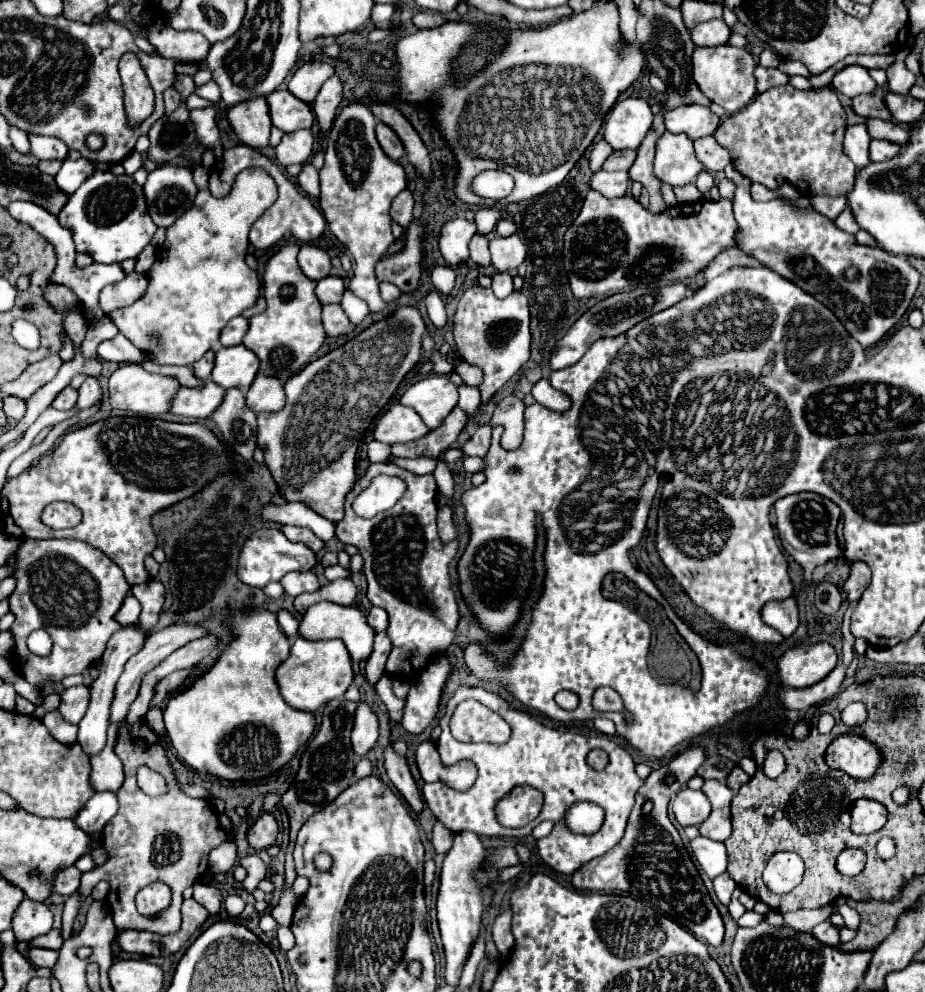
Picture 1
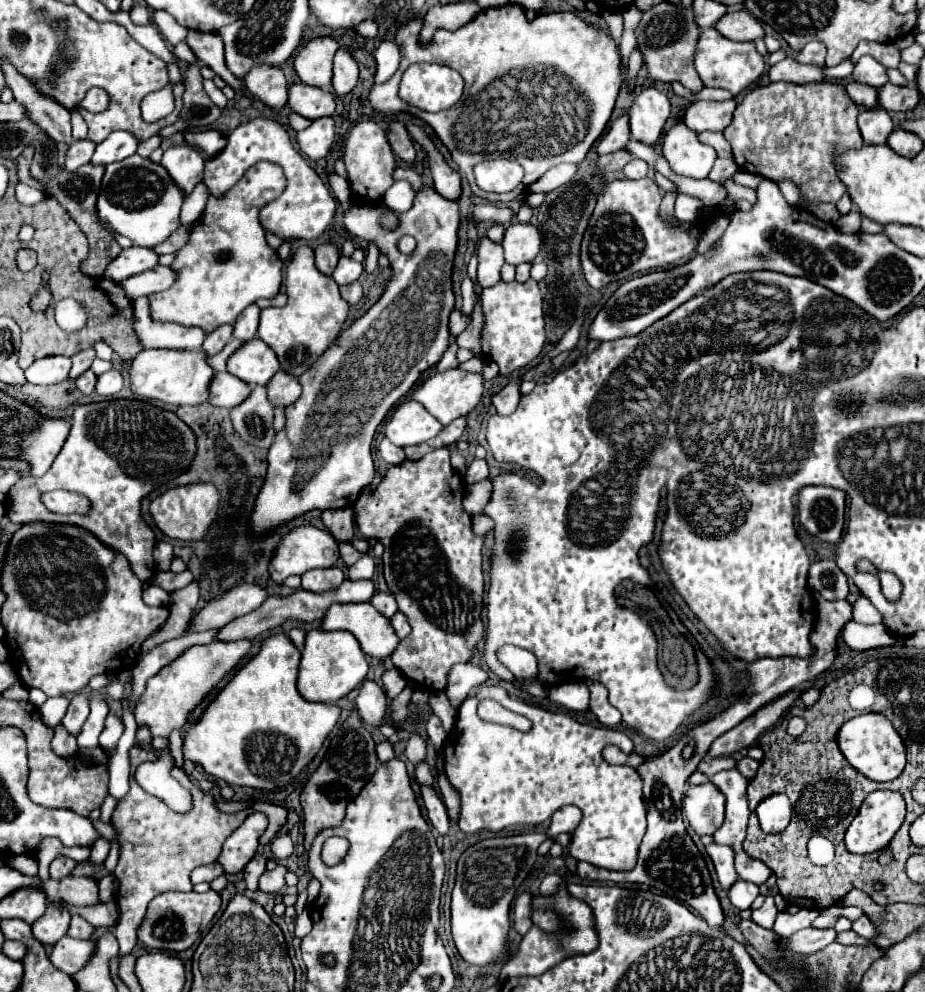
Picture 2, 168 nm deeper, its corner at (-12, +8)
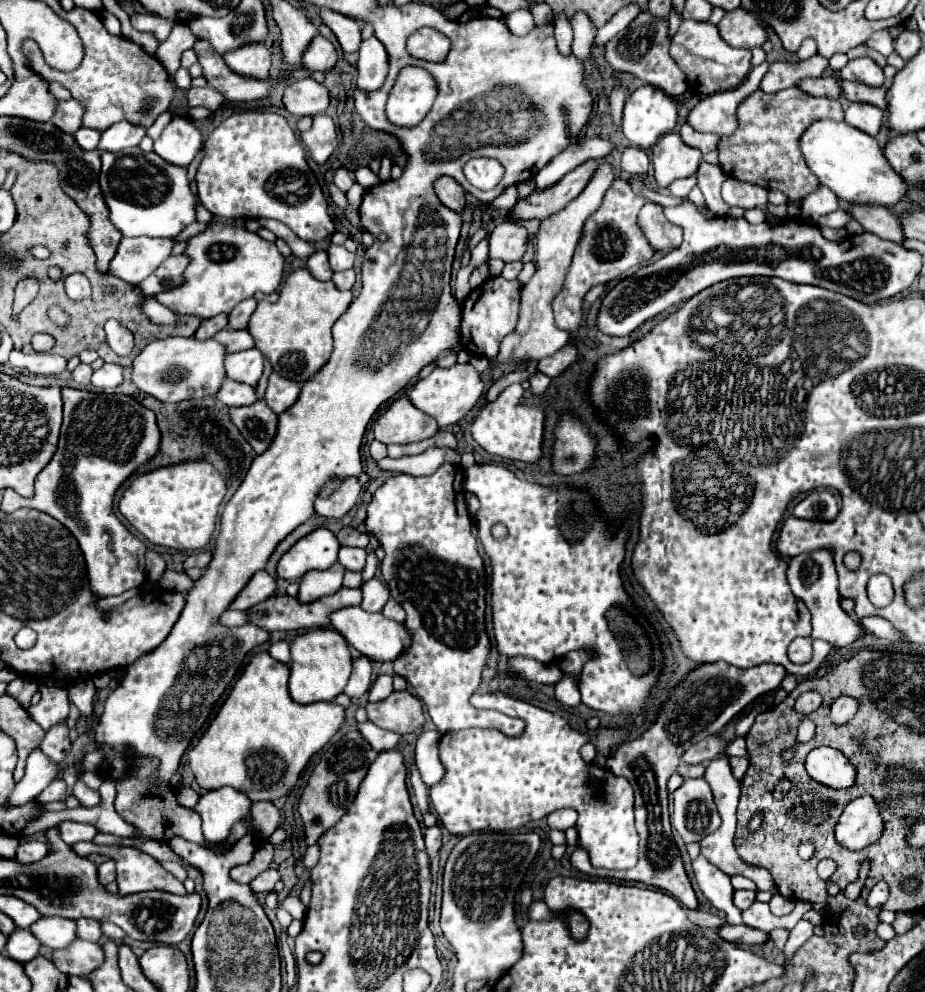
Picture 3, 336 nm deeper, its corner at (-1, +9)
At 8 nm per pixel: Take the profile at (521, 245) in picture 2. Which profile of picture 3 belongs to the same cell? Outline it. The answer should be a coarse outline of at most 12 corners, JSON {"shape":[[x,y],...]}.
{"shape":[[501,222],[489,234],[489,258],[521,260],[527,230]]}

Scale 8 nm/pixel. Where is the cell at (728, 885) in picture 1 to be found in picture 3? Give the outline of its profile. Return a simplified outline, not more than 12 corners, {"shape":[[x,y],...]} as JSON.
{"shape":[[737,890],[733,902],[747,910],[755,902],[755,892]]}

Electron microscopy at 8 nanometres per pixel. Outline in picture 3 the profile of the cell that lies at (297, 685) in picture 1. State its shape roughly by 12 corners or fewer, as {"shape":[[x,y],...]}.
{"shape":[[333,628],[291,644],[289,692],[299,704],[333,700],[351,652]]}

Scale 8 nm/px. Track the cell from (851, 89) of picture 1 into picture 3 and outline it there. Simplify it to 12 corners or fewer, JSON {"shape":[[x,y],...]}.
{"shape":[[871,58],[849,60],[839,78],[883,86],[883,68]]}

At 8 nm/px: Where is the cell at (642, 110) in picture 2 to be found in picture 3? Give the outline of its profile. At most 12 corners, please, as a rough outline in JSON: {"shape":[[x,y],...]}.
{"shape":[[655,86],[625,102],[623,134],[651,148],[677,124],[677,102]]}

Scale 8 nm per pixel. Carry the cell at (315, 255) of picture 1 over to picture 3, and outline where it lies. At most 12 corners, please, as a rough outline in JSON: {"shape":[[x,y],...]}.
{"shape":[[317,252],[307,260],[307,270],[319,280],[331,280],[327,252]]}

